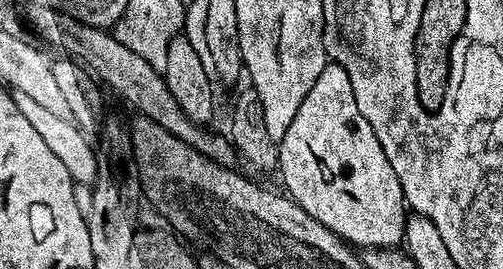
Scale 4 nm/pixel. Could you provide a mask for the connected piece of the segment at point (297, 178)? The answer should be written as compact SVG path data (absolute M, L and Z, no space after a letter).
M329 63L321 75L317 75L317 83L313 83L313 91L305 95L305 103L301 103L297 119L289 123L285 139L278 142L278 151L277 173L283 176L282 188L286 196L313 215L317 223L342 237L348 246L359 245L360 250L389 249L402 242L409 209L403 200L401 183L397 179L397 171L393 171L389 159L385 159L385 151L381 151L381 143L377 143L377 135L373 135L369 119L361 115L357 99L353 99L353 83L349 83L345 67Z

